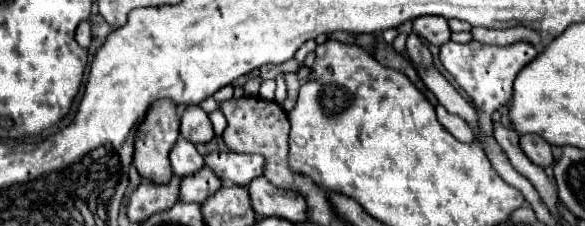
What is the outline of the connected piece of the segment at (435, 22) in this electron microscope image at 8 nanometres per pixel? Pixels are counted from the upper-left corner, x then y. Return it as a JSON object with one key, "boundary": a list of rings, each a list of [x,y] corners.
{"boundary":[[[421,16],[419,20],[413,20],[413,32],[435,46],[443,46],[451,36],[447,20],[441,16]]]}

